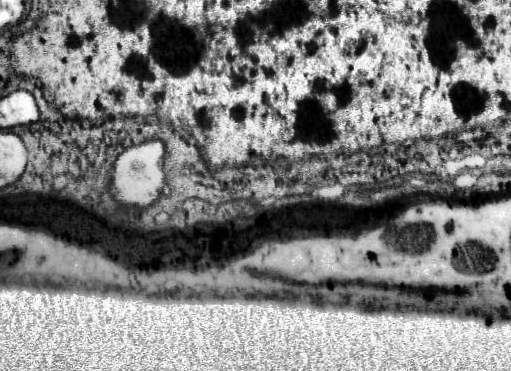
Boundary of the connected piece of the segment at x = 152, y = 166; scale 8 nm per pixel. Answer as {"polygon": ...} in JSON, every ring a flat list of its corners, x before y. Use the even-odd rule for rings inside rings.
{"polygon":[[150,140,144,142,140,146,132,146,126,148,118,160,114,162,114,170,112,170,112,194,114,198,122,204,122,206,138,206,138,208,146,208,150,206,162,190,166,190,164,184,164,170,162,170,162,158,164,158,166,150,164,144,160,140]]}

